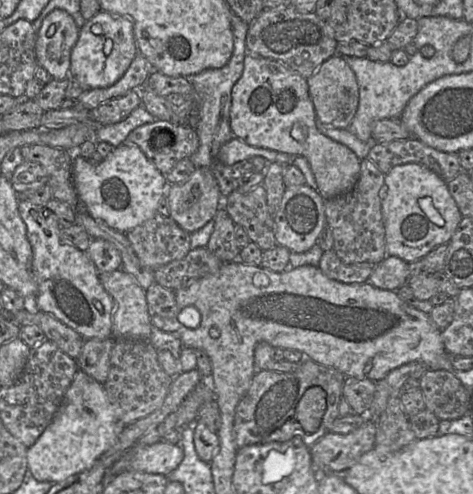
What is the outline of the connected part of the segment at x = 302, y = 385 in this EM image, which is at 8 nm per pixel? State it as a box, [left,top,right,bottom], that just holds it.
[234,358,346,449]

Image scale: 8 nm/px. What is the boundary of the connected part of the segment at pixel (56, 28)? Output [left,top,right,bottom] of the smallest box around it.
[36,9,79,79]

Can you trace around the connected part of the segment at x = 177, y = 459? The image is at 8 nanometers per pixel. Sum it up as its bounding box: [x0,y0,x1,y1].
[109,440,183,477]

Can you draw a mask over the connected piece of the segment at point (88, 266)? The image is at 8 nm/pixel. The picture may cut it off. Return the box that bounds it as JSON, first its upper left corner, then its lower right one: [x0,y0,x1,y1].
[18,200,114,340]

